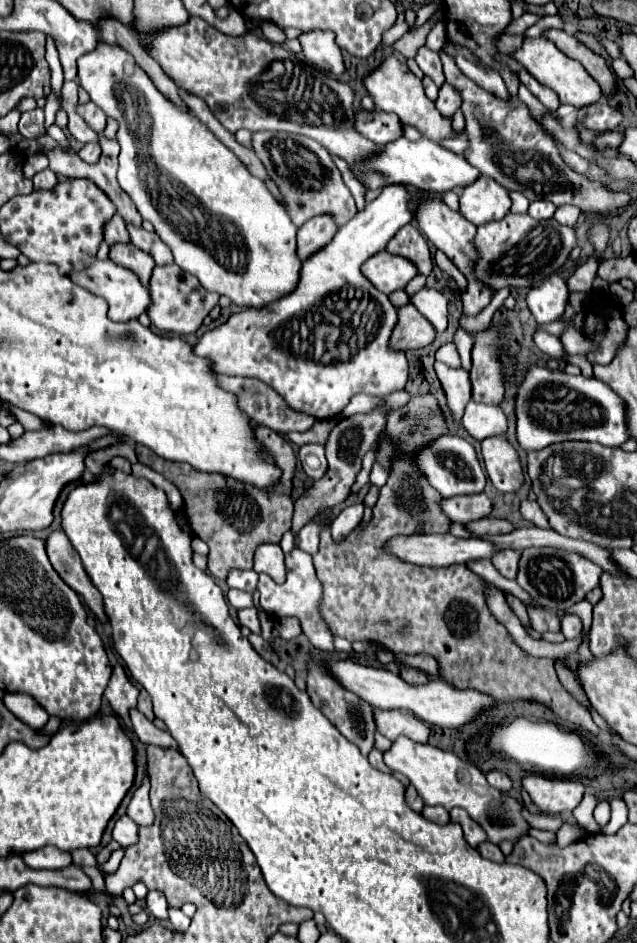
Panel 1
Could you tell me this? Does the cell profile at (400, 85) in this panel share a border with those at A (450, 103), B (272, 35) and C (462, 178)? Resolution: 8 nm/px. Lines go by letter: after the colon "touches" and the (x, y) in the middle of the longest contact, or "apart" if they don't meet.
A: touches (441, 112)
B: apart
C: touches (431, 140)

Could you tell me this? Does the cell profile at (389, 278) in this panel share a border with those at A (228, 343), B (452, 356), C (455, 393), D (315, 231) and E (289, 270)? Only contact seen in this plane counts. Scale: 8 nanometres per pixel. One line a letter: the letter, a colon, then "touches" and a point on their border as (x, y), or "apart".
A: touches (368, 278)
B: apart
C: apart
D: apart
E: apart

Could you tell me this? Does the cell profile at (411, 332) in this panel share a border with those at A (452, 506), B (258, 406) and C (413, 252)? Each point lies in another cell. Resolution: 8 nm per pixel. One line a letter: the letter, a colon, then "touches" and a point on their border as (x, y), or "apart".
A: apart
B: apart
C: apart

